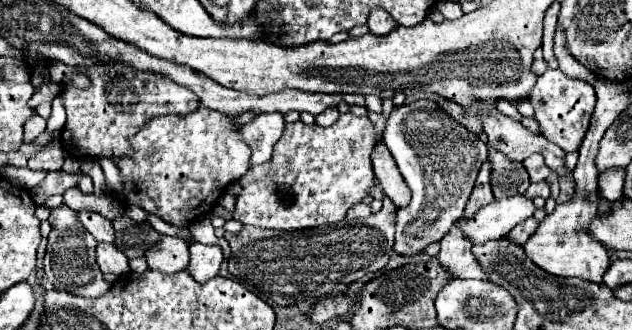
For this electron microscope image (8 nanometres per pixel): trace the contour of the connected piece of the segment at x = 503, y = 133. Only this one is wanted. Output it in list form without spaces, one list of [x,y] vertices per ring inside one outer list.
[[[492,111],[482,117],[484,131],[488,135],[488,147],[494,147],[496,151],[502,151],[510,161],[524,161],[532,153],[542,153],[546,159],[546,165],[564,175],[564,151],[550,143],[542,135],[534,135],[528,129],[522,127],[522,123],[500,115],[498,111]]]

